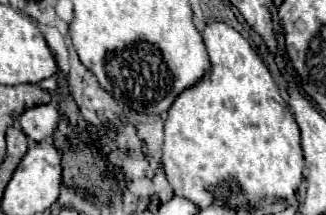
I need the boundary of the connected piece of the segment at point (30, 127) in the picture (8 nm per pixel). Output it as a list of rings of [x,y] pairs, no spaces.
[[[39,105],[29,111],[25,111],[19,117],[19,125],[27,139],[31,141],[43,141],[53,135],[57,127],[57,109],[55,105]]]

